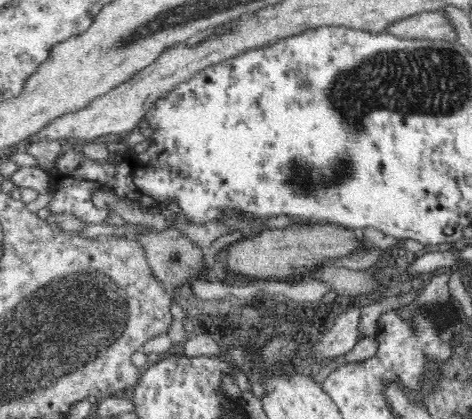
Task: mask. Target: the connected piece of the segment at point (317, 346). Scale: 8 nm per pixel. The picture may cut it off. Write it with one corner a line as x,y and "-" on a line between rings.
353,306
344,311
330,324
328,332
322,334
317,341
310,343
311,355
321,359
332,360
339,355
352,351
358,343
358,325
360,325
360,306

